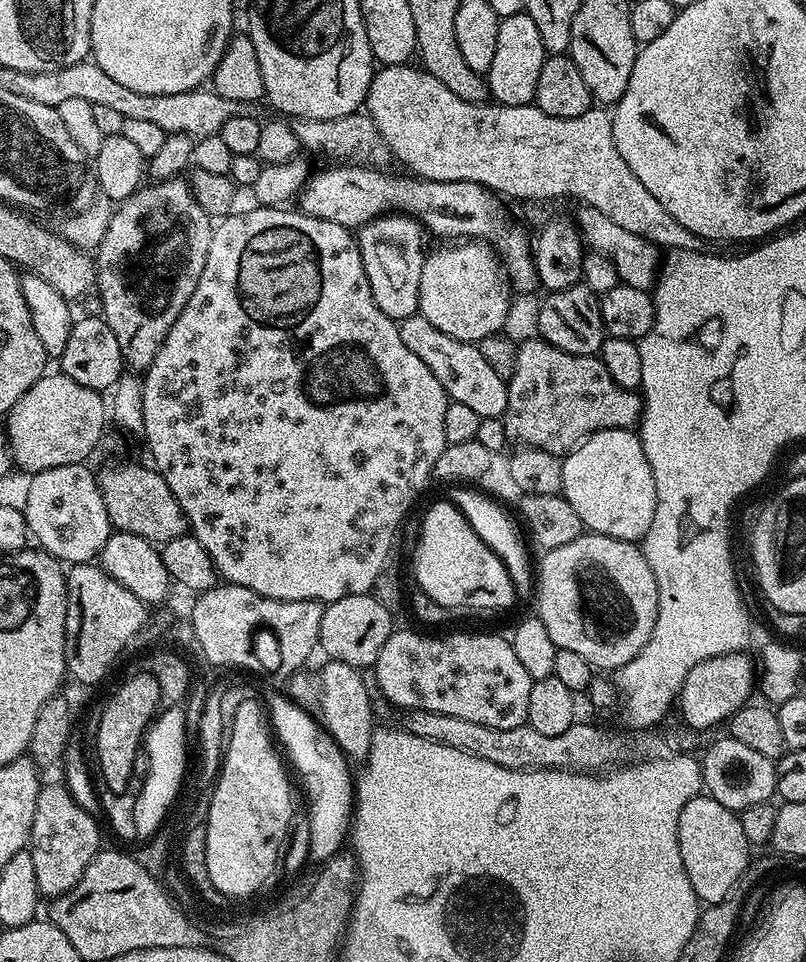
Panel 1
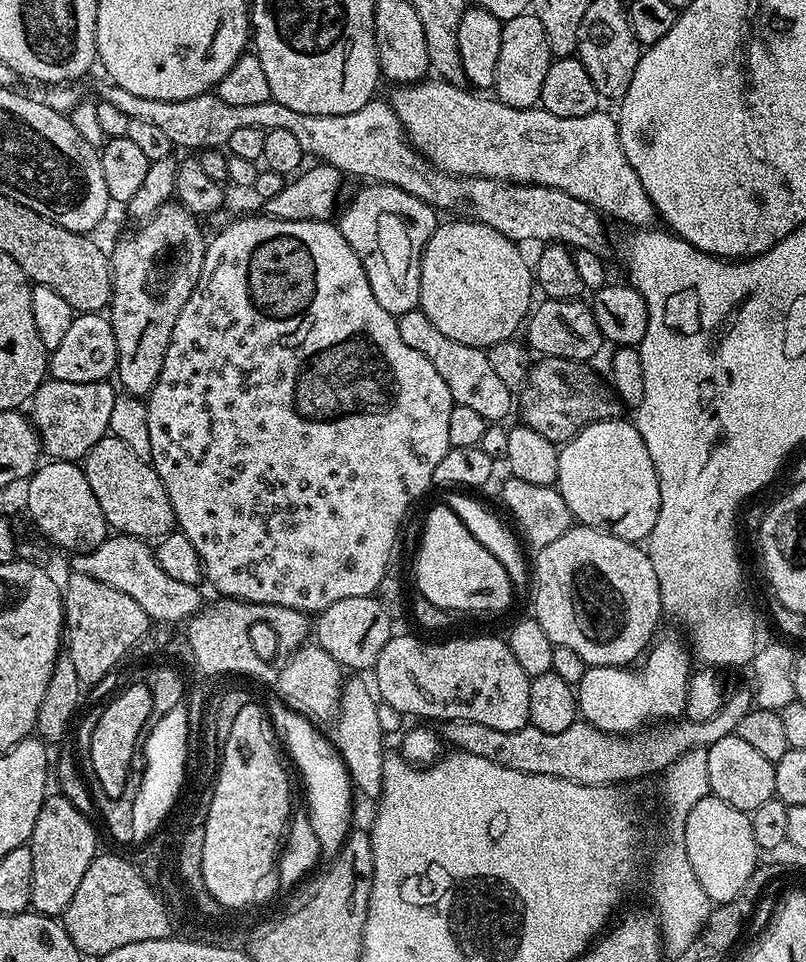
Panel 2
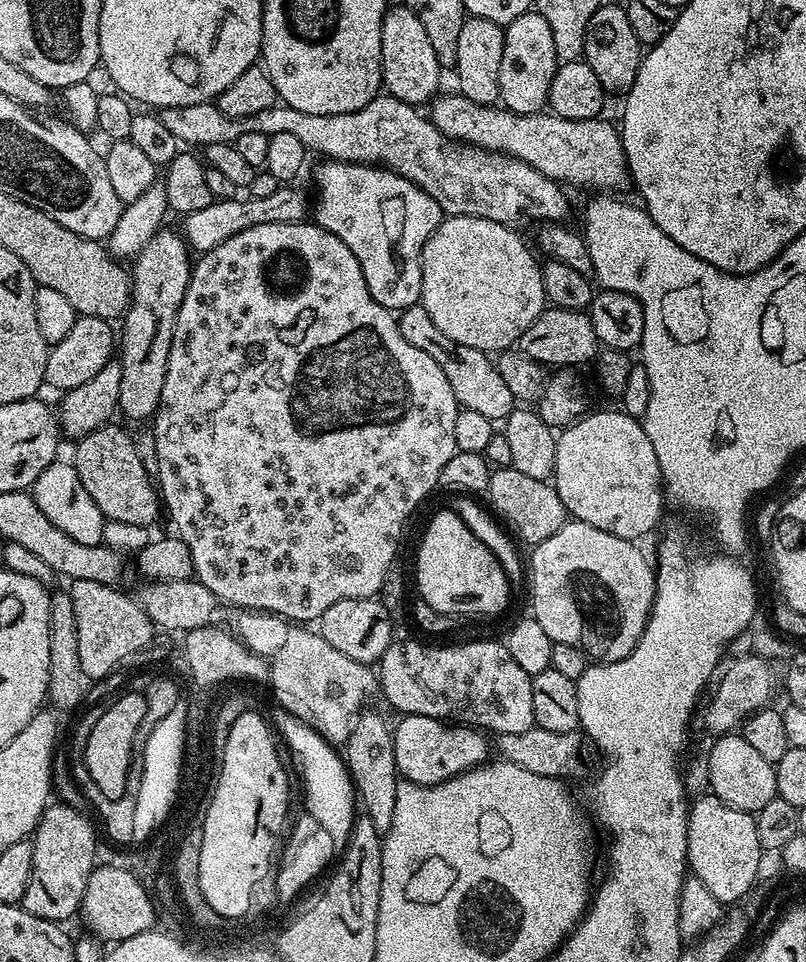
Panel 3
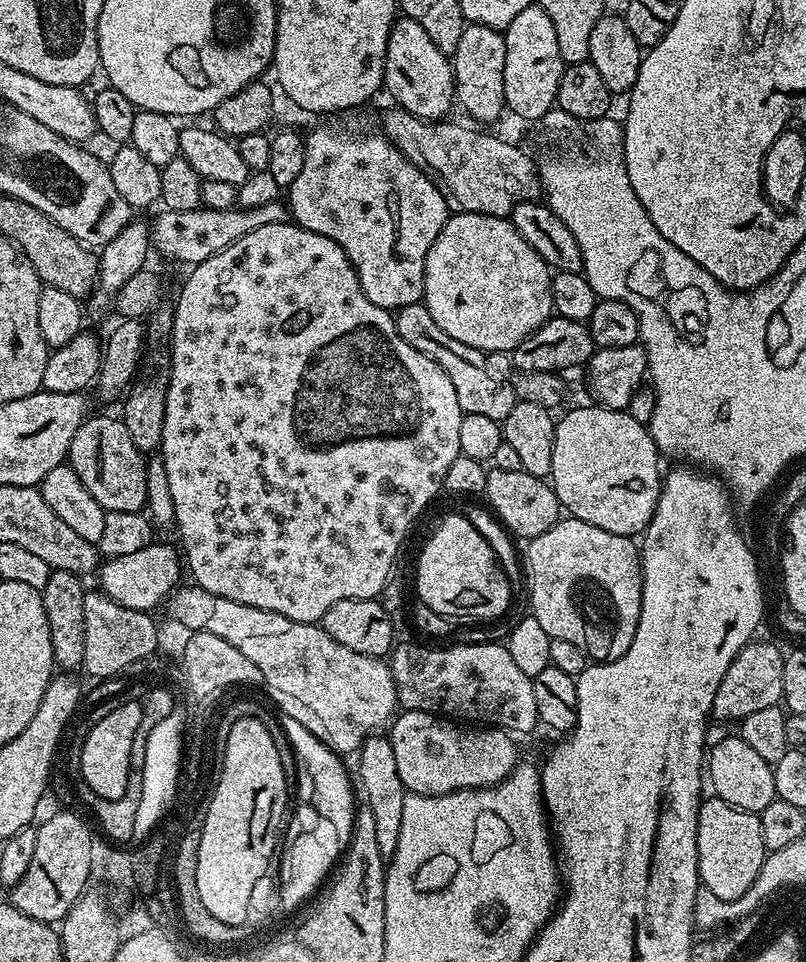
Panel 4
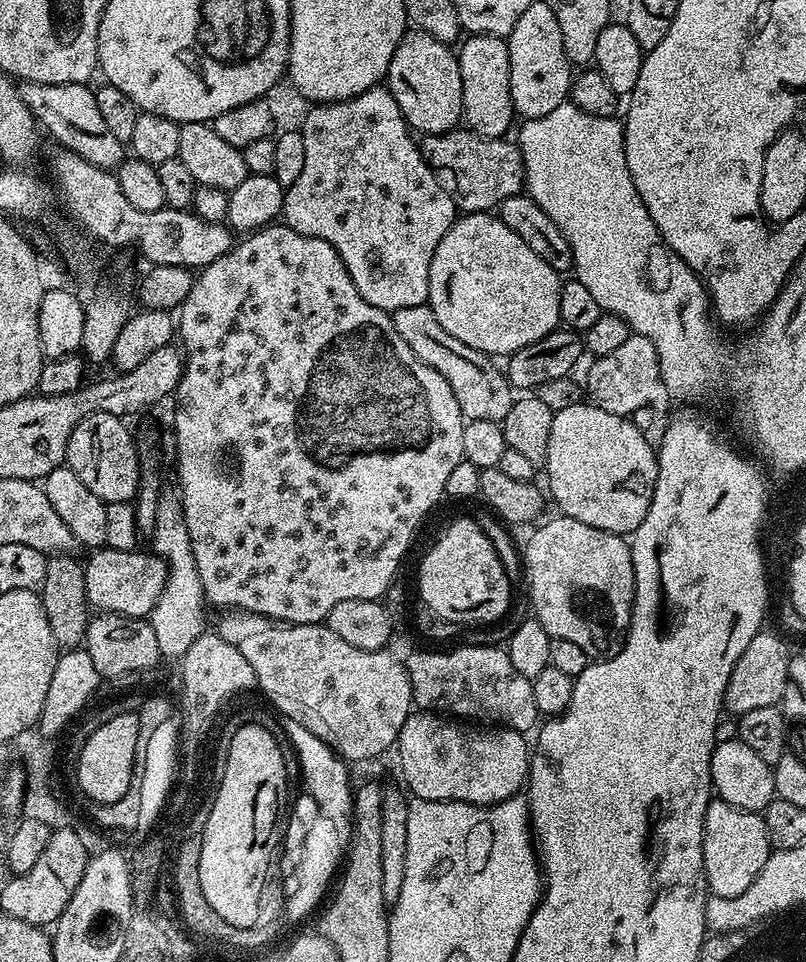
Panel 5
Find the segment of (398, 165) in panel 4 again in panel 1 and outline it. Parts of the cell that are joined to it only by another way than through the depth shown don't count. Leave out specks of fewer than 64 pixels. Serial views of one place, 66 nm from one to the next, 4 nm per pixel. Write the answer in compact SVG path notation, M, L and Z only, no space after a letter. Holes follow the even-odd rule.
M403 214L379 216L359 229L356 236L374 302L382 314L397 322L417 315L420 307L418 282L426 255L424 236L426 232L420 221Z

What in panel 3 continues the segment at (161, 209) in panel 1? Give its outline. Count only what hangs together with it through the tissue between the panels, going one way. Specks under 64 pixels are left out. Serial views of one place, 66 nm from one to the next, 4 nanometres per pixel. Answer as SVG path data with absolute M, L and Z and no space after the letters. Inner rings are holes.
M169 230L157 232L150 242L131 261L130 279L132 281L132 300L128 310L122 317L124 329L118 332L118 363L122 370L120 383L119 415L128 420L151 421L160 408L162 386L166 382L166 366L170 358L170 342L174 338L174 326L178 318L178 310L182 306L182 298L186 298L188 283L192 277L194 256L188 247L188 241L176 236Z

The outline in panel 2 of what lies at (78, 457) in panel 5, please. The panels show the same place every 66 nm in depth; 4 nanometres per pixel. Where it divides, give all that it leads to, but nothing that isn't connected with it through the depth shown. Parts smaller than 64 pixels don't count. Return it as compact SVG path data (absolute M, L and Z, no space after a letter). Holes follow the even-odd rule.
M111 434L104 436L88 451L82 461L82 467L87 476L87 482L98 499L103 518L115 533L140 539L158 540L175 529L176 515L161 478L149 461L138 457L138 454L121 439Z

